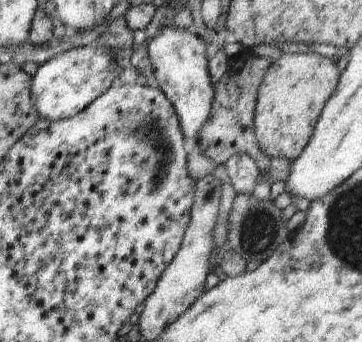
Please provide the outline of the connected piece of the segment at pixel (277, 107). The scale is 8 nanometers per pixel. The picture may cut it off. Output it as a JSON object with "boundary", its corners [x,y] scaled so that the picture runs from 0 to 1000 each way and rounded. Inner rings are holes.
{"boundary":[[[859,149],[840,158],[782,158],[771,175],[754,178],[718,246],[702,327],[702,395],[718,439],[746,462],[790,462],[801,471],[823,462],[856,412],[901,298],[928,266],[939,222],[920,170],[898,170]]]}

